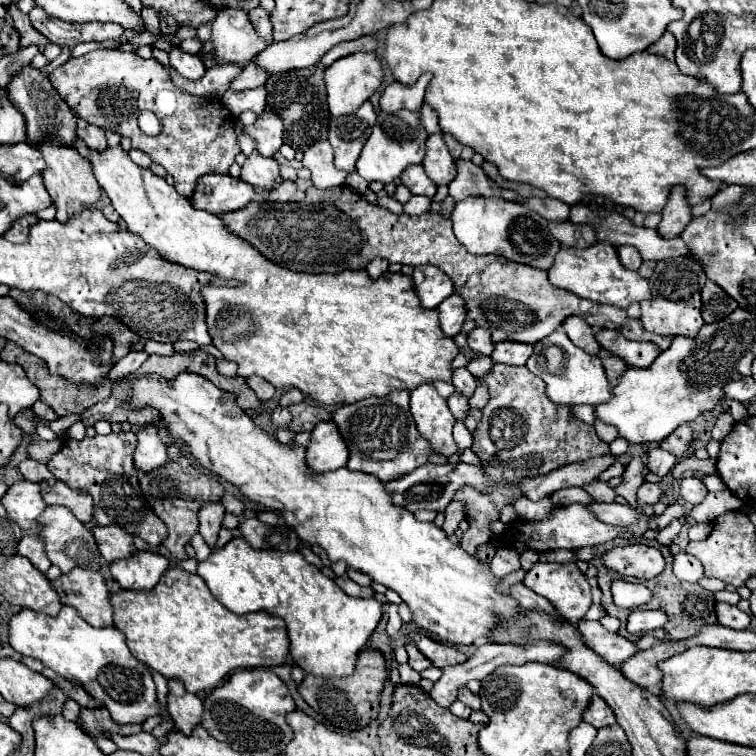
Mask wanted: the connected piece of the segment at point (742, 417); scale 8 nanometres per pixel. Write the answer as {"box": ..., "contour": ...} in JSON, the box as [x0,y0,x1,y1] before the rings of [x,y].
{"box":[726,397,748,423],"contour":[[[726,397],[726,411],[734,417],[734,421],[736,423],[742,423],[742,421],[746,421],[748,419],[748,411],[746,411],[746,407],[742,405],[742,403],[738,403],[738,401],[732,401],[732,399],[728,399]]]}

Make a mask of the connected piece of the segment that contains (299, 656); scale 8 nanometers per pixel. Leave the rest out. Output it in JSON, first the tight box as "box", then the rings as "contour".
{"box":[196,537,382,677],"contour":[[[234,537],[222,549],[198,563],[196,571],[212,595],[232,613],[276,613],[282,615],[290,637],[292,659],[312,675],[344,677],[352,675],[358,651],[366,645],[378,621],[382,603],[374,597],[358,599],[346,595],[320,569],[306,563],[304,557],[276,549],[254,549],[244,537]]]}

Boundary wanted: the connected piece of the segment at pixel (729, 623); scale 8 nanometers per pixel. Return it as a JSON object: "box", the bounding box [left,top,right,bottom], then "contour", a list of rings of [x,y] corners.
{"box":[716,603,750,629],"contour":[[[718,603],[716,605],[716,613],[718,613],[718,623],[724,625],[724,627],[730,627],[730,629],[748,629],[748,625],[750,625],[750,615],[740,611],[736,605]]]}

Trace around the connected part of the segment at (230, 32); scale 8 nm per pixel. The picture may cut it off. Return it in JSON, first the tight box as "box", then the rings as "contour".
{"box":[212,9,268,65],"contour":[[[220,9],[216,19],[212,21],[212,37],[214,57],[224,59],[226,63],[246,65],[260,53],[260,49],[268,47],[256,35],[250,25],[250,19],[240,9]]]}

